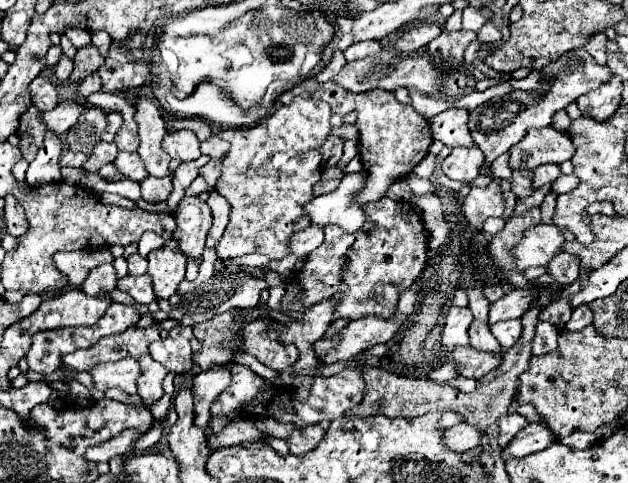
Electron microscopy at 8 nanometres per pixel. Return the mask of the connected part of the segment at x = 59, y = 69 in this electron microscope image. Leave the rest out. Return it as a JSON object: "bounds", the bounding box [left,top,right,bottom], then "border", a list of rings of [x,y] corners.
{"bounds":[54,56,72,80],"border":[[[62,56],[60,62],[58,62],[56,68],[54,68],[56,80],[68,80],[68,78],[70,78],[70,72],[72,72],[72,60],[68,60],[66,56]]]}

